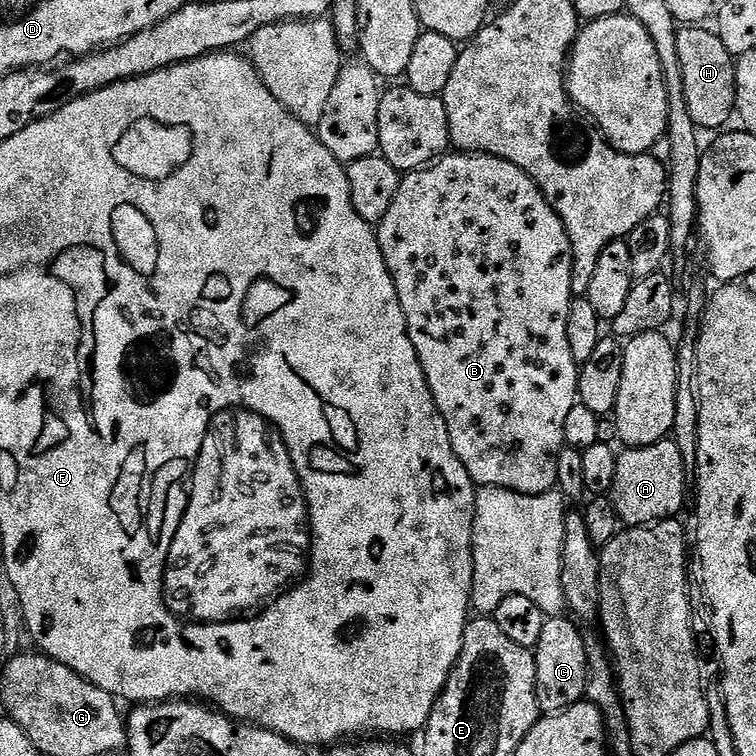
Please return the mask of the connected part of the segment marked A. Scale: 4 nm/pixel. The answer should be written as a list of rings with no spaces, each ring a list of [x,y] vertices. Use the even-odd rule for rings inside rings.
[[[665,438],[650,446],[625,447],[623,451],[616,458],[618,470],[614,470],[614,486],[610,493],[621,521],[628,526],[647,526],[679,517],[684,499],[690,496],[690,468],[684,465],[683,450],[672,438]]]

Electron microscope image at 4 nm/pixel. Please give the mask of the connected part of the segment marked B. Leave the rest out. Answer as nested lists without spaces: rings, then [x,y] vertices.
[[[453,151],[441,156],[427,167],[401,175],[398,194],[386,210],[386,218],[376,228],[376,237],[386,258],[386,266],[398,290],[398,302],[406,314],[410,342],[418,354],[418,362],[426,374],[434,402],[446,422],[450,446],[458,454],[458,462],[466,466],[466,474],[482,488],[505,488],[518,494],[540,496],[556,488],[558,454],[566,447],[564,431],[570,410],[578,403],[578,378],[580,365],[570,354],[570,338],[566,338],[566,318],[570,318],[572,294],[572,247],[562,218],[544,197],[542,190],[514,162],[491,156],[485,152]]]

